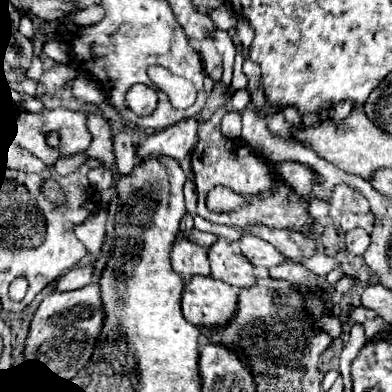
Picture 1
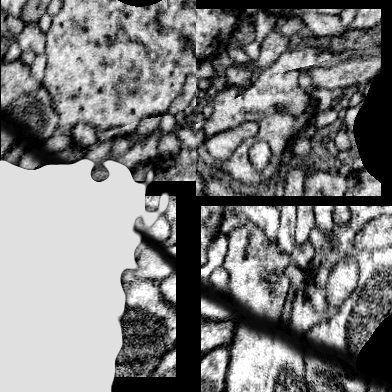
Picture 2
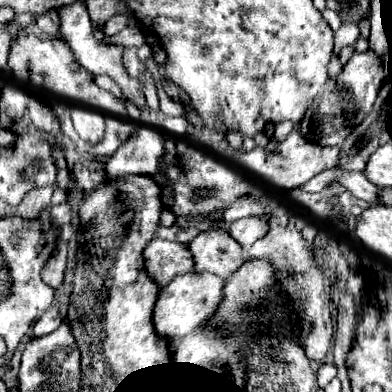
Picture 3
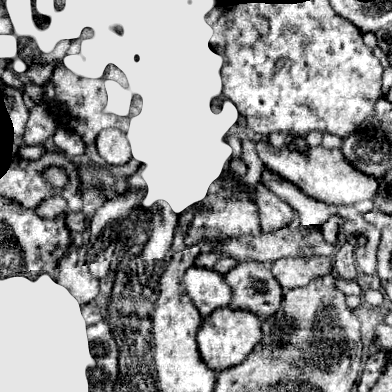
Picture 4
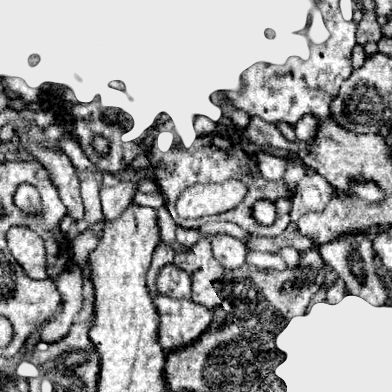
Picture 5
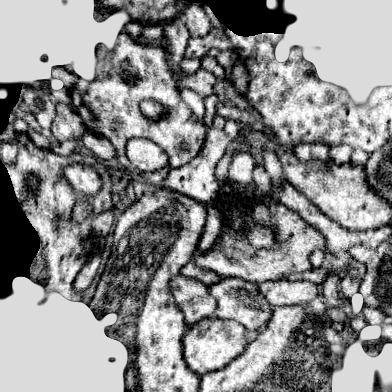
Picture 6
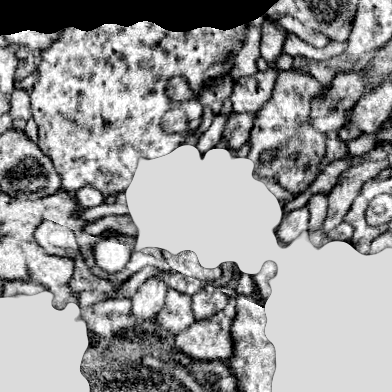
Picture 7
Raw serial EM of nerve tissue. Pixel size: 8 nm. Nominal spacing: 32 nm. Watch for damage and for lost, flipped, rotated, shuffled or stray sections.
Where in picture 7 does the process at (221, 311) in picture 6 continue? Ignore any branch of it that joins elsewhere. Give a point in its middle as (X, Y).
(176, 315)

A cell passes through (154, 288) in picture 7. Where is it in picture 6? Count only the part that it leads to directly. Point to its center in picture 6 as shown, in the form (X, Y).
(283, 293)

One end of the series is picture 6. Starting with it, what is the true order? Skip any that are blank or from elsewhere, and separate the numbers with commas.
6, 4, 3, 1, 2, 5, 7

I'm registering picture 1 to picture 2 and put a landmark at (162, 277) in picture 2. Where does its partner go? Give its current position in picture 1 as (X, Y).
(231, 283)

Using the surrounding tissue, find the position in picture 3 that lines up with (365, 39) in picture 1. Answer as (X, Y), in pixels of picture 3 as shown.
(297, 57)

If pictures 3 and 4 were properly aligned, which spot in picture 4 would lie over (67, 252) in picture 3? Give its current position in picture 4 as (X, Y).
(79, 259)

